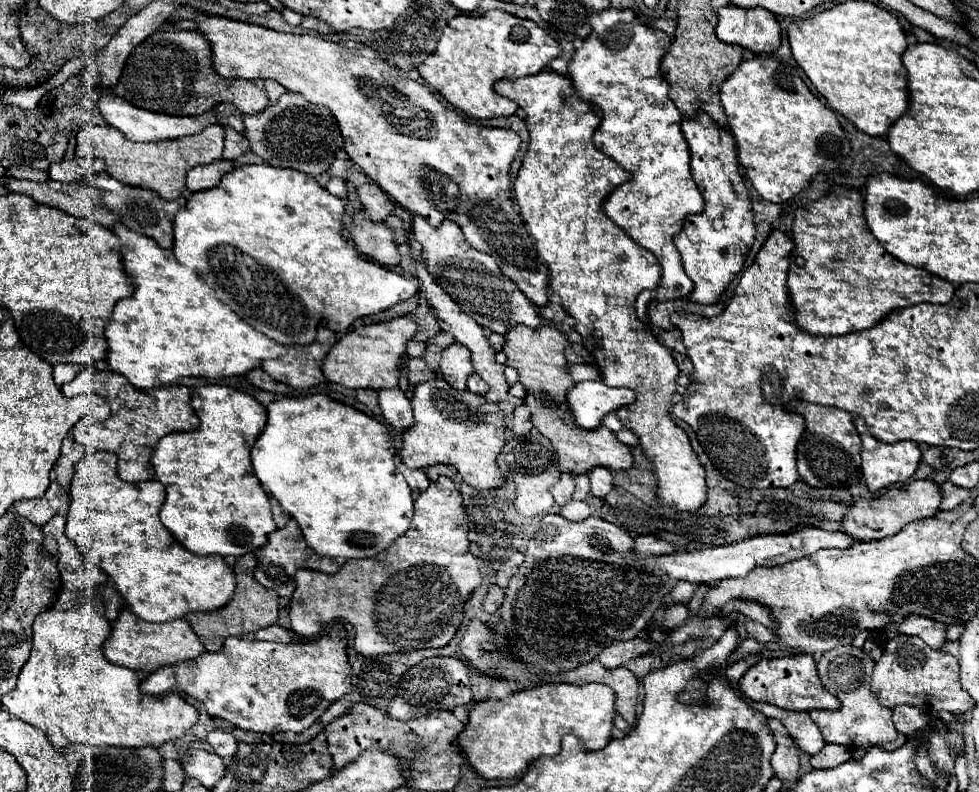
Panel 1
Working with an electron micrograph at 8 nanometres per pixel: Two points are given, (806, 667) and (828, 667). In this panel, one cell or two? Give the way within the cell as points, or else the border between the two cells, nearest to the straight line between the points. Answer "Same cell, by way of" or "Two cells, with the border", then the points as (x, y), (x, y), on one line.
Two cells, with the border (809, 712), (814, 710), (839, 710), (842, 707), (841, 701), (819, 679), (817, 657)

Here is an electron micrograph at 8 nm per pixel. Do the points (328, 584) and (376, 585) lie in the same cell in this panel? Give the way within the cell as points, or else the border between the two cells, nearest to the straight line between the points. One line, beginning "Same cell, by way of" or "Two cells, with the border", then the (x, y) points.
Same cell, by way of (353, 585)

